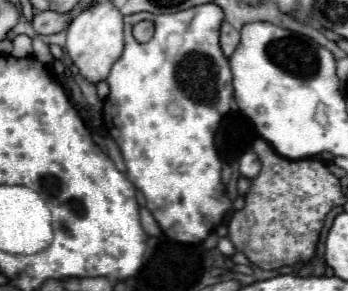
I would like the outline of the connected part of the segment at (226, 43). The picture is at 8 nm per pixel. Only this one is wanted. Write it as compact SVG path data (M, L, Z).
M224 22L220 28L220 46L222 46L224 54L230 58L232 52L238 48L238 44L240 44L240 32Z

